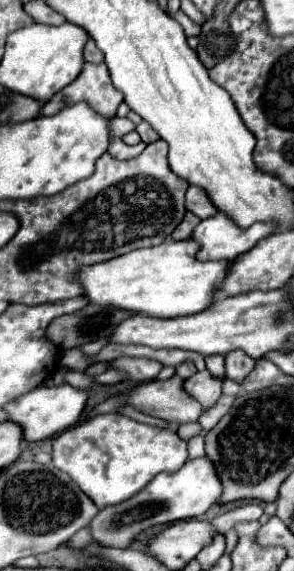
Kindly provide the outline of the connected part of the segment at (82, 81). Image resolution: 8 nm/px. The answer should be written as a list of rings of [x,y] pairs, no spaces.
[[[84,63],[80,75],[72,81],[72,85],[66,85],[60,93],[56,93],[56,97],[52,97],[52,101],[48,101],[38,115],[54,115],[76,101],[86,101],[100,115],[114,117],[124,97],[118,89],[114,89],[110,73],[108,69],[102,69],[102,63]]]

